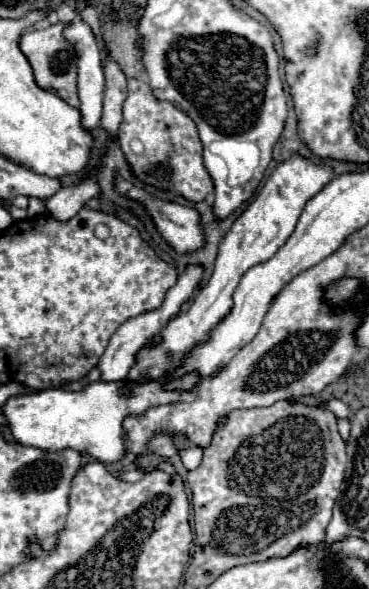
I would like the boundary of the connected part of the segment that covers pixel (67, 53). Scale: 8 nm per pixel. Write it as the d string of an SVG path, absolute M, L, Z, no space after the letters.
M57 22L53 26L43 28L43 30L31 30L31 32L23 34L19 46L21 46L21 52L27 56L31 68L33 68L35 82L41 88L55 92L69 106L77 108L79 106L79 98L77 98L77 56L75 56L75 48L63 38L65 28L67 28L67 22Z

